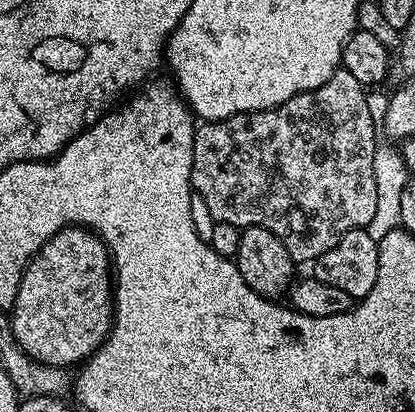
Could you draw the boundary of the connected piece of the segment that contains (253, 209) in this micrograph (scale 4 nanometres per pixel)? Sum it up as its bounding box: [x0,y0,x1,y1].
[191,68,379,264]

